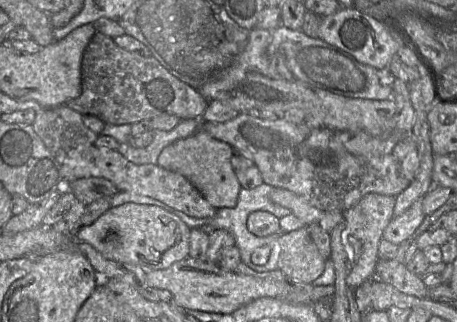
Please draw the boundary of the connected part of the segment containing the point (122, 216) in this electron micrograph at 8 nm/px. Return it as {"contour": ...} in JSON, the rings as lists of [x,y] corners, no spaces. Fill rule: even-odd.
{"contour":[[[124,203],[111,206],[94,222],[79,228],[72,237],[77,242],[88,243],[106,259],[137,270],[155,270],[188,257],[189,231],[190,228],[177,216],[157,206]]]}

